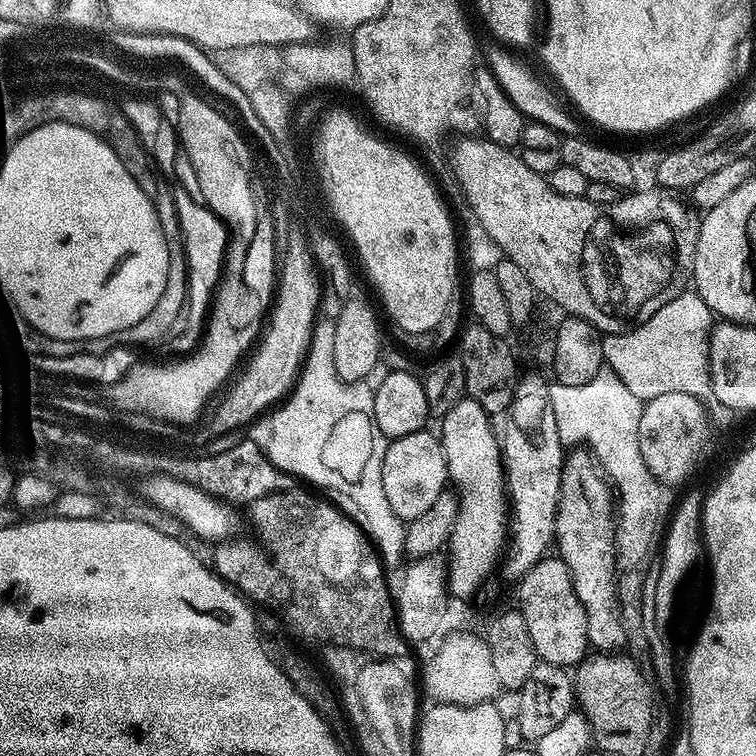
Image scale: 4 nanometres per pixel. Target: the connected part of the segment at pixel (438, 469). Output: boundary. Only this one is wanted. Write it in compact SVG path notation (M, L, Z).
M428 431L389 439L382 462L382 490L386 490L390 510L394 510L396 517L405 522L418 518L418 514L426 514L426 510L438 502L449 483L446 454L440 445L439 435Z

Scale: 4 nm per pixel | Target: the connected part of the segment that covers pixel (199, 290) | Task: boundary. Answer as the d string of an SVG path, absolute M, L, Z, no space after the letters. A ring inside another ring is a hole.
M196 199L193 204L180 204L174 210L174 217L180 223L179 239L184 242L184 253L188 259L188 326L187 335L199 337L202 332L202 318L210 311L212 298L224 271L224 252L228 249L228 230L219 218L203 202Z

